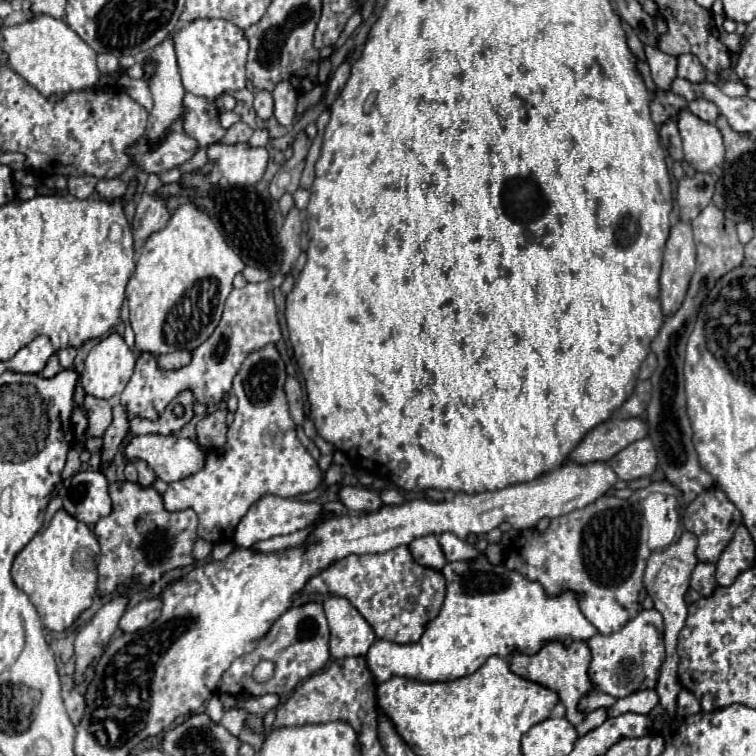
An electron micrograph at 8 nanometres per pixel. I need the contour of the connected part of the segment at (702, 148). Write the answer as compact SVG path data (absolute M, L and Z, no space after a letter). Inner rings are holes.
M689 109L679 111L677 115L679 133L683 139L685 161L695 171L713 173L717 165L723 163L725 147L719 129L713 123L707 123L693 115Z

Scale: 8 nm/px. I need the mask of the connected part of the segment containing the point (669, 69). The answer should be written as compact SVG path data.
M645 45L645 57L651 67L651 77L657 89L667 91L671 81L677 77L677 59L651 45Z

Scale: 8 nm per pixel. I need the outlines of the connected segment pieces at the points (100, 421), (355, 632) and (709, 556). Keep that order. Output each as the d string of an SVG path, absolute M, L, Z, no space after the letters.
M85 395L83 407L87 409L87 417L89 417L89 435L103 437L103 433L111 425L111 417L113 417L111 401L97 399L93 395Z
M337 595L327 597L323 601L323 609L331 629L331 657L337 659L365 655L375 641L375 633L361 613L347 599Z
M711 487L695 497L695 501L687 507L683 525L687 531L691 531L699 545L697 545L697 559L703 563L717 563L719 555L731 541L735 529L741 525L741 511L727 499L727 495L719 487Z

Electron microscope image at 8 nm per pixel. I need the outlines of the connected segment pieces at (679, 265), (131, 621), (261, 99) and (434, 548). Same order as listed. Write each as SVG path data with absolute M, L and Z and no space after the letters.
M679 221L671 227L661 271L661 307L665 315L673 315L687 293L691 275L695 273L695 241L689 223Z
M145 599L137 603L133 609L125 611L125 615L119 621L119 629L125 633L145 629L159 617L159 611L161 611L161 599Z
M255 91L255 103L253 103L257 115L265 121L273 115L273 97L269 91Z
M427 535L427 537L419 537L419 539L411 541L409 551L411 551L413 559L423 567L431 567L431 569L439 571L445 565L445 559L443 559L443 553L441 553L441 547L439 547L435 535Z

